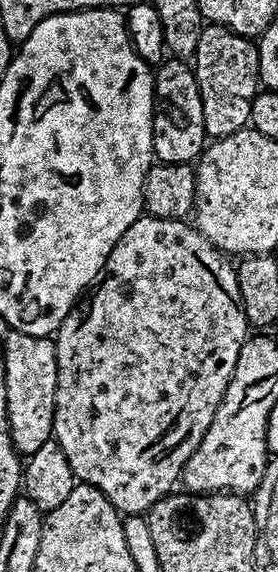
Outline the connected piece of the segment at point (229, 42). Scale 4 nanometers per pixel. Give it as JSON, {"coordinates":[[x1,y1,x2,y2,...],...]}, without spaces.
{"coordinates":[[207,24,194,52,192,68,200,87,207,138,227,137,247,128,254,96,260,91,257,44,249,37,233,33,228,27]]}

